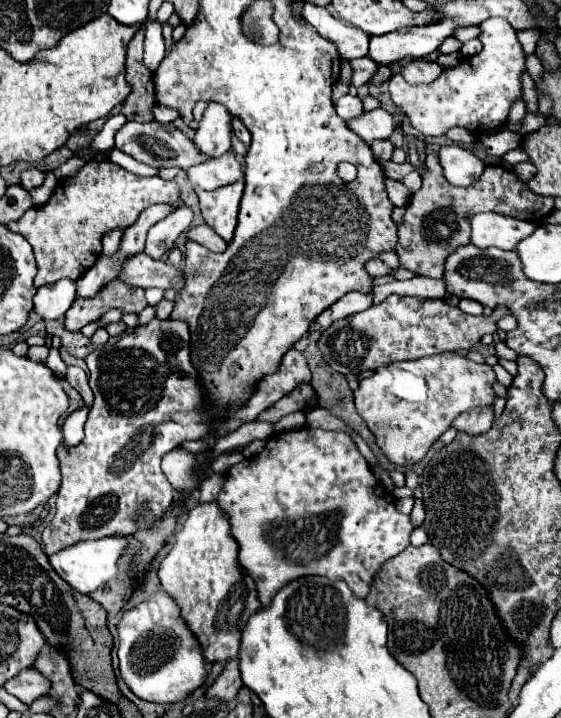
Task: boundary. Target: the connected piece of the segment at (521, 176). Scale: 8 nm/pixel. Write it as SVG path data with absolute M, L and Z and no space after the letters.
M525 161L525 163L515 165L515 167L513 167L513 171L515 171L515 175L517 175L517 179L519 179L521 183L527 183L527 181L535 175L535 167L533 167L533 163L529 165L527 161Z

